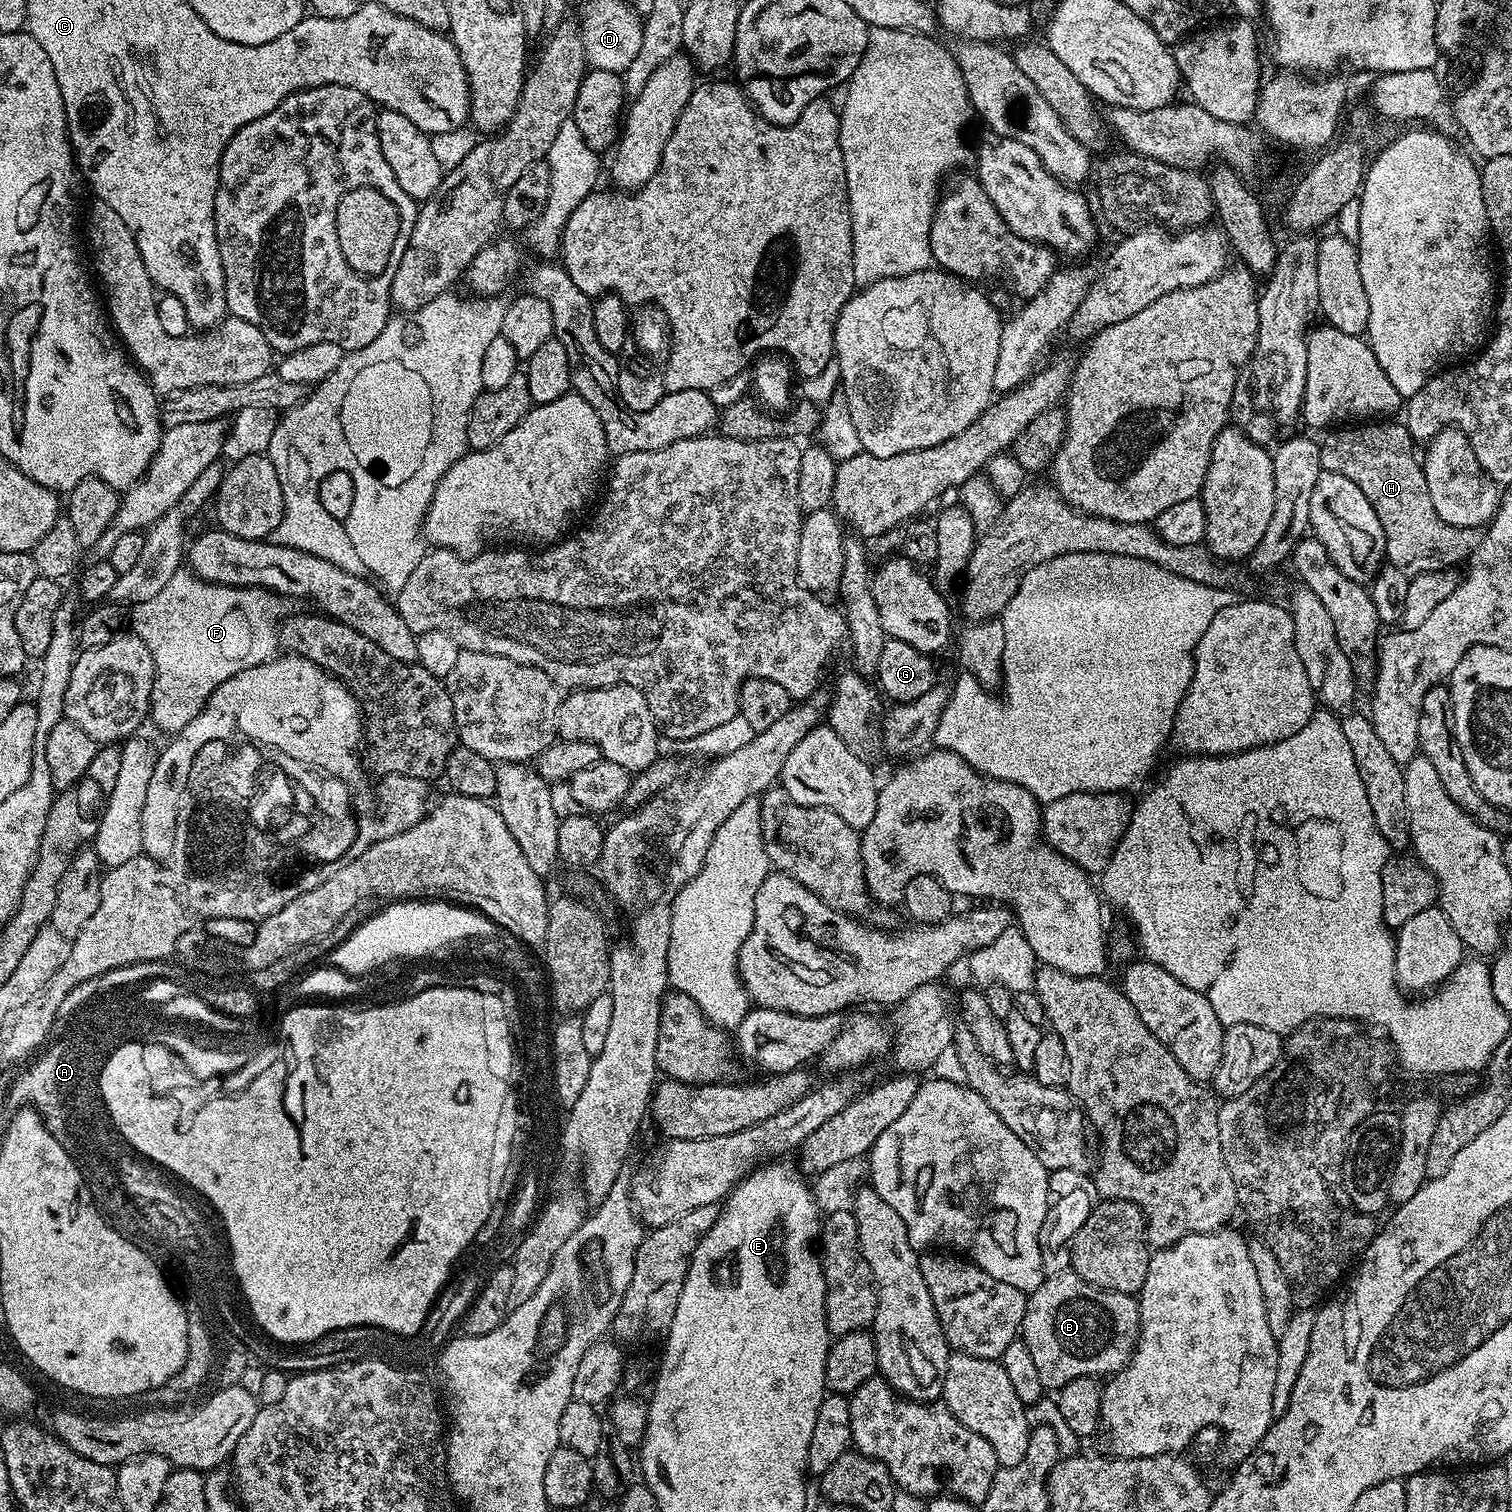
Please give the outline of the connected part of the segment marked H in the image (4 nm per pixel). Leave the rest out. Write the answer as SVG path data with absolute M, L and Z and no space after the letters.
M1389 421L1360 422L1358 426L1350 424L1342 428L1327 431L1320 445L1320 465L1323 471L1338 472L1349 478L1366 495L1378 520L1382 524L1387 563L1397 567L1409 578L1419 573L1432 572L1435 569L1455 567L1471 556L1476 545L1475 529L1451 526L1438 516L1434 502L1430 499L1426 478L1421 461L1408 449L1410 437L1407 425L1402 422L1388 424Z

